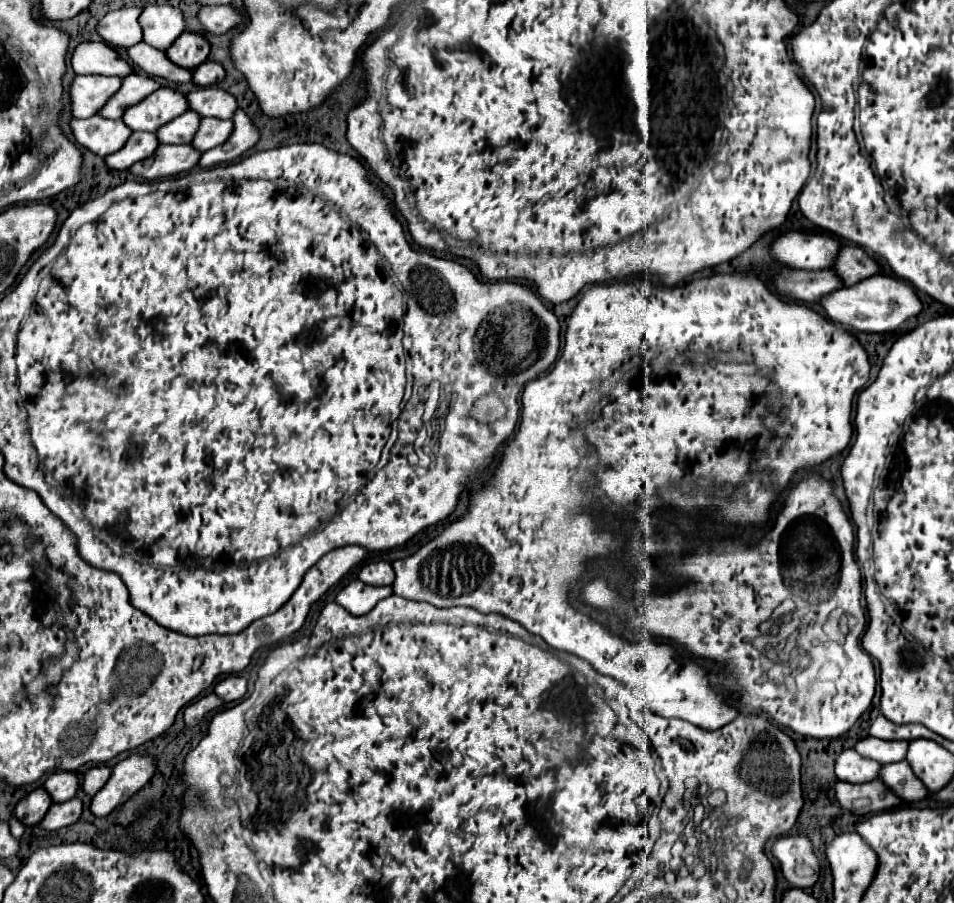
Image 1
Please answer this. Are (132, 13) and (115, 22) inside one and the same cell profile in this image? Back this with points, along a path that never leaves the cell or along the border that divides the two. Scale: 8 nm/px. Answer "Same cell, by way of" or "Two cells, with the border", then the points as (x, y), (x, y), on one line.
Same cell, by way of (124, 21)

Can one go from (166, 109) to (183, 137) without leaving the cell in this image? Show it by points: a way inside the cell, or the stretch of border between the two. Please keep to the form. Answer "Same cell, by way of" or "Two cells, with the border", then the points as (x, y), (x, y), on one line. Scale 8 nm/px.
Two cells, with the border (155, 133), (158, 127), (170, 122), (173, 118), (178, 118), (188, 109)

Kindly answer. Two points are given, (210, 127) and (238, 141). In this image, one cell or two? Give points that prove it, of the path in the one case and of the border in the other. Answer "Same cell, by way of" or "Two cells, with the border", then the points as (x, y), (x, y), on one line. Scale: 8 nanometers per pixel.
Two cells, with the border (202, 153), (211, 150), (215, 146), (220, 146), (229, 138), (233, 131), (233, 123), (230, 119)

